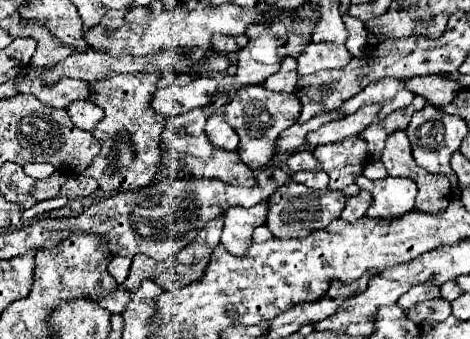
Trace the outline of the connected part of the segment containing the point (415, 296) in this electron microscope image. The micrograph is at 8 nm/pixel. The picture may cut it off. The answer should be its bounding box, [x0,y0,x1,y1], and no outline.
[399,284,441,310]

